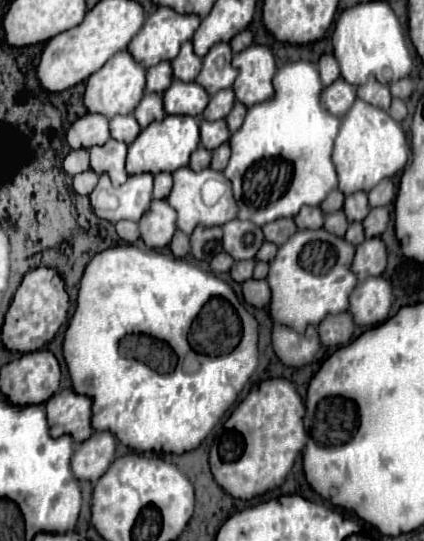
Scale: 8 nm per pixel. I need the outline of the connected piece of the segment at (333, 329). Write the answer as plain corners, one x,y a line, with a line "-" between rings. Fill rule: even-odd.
341,312
337,316
327,316
319,324
319,336
323,346
345,346
351,342
355,330
355,322
349,312

